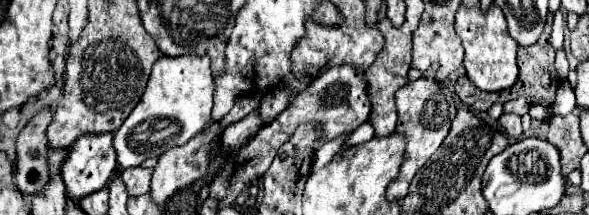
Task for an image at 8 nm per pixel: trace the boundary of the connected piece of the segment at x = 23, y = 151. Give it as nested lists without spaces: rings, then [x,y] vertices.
[[[50,109],[44,115],[36,115],[32,123],[28,123],[16,141],[18,165],[16,165],[16,185],[24,195],[34,195],[42,191],[48,181],[48,165],[46,165],[46,127],[52,121]]]

